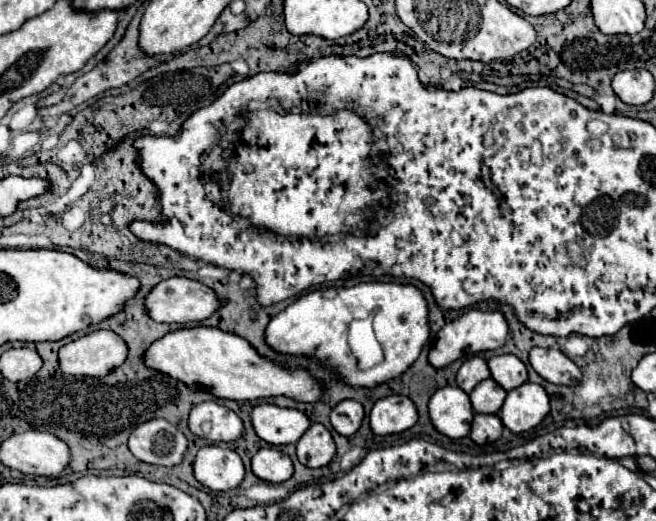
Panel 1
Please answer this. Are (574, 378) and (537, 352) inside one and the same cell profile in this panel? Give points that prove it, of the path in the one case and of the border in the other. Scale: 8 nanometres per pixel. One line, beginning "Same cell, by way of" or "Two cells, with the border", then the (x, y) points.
Same cell, by way of (555, 365), (535, 355)

